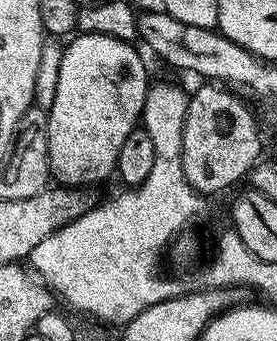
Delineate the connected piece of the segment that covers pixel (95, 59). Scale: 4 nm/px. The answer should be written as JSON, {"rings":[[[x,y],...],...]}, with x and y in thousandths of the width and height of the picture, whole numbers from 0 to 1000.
{"rings":[[[282,97],[235,135],[227,188],[213,188],[213,258],[199,258],[199,293],[170,317],[177,507],[217,543],[336,551],[347,534],[372,531],[390,510],[419,501],[430,434],[444,434],[444,411],[458,411],[458,399],[498,378],[523,273],[545,249],[542,232],[523,232],[523,182],[495,161],[495,141],[401,106],[296,97]]]}

